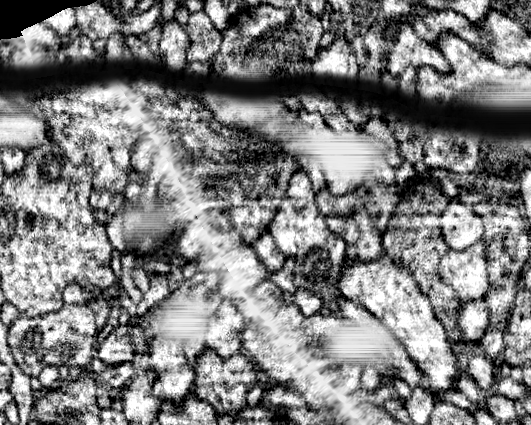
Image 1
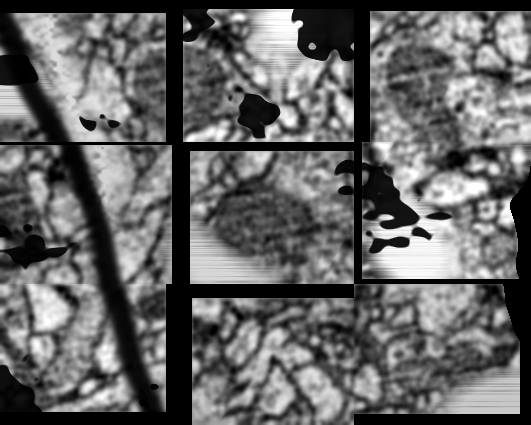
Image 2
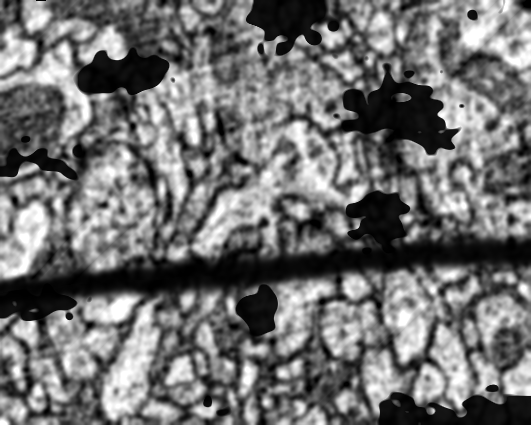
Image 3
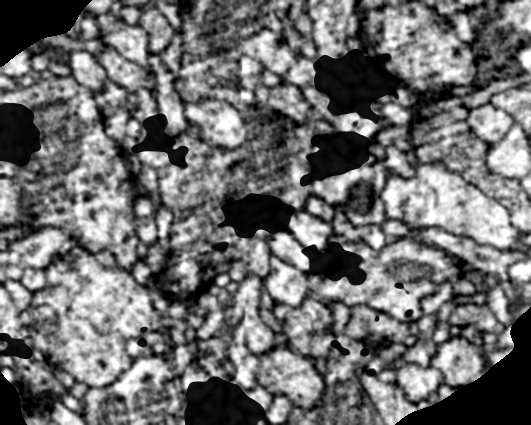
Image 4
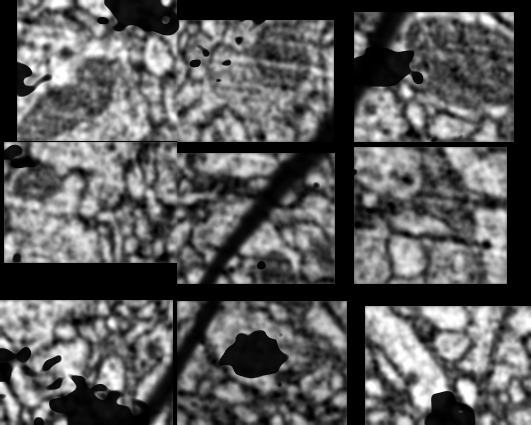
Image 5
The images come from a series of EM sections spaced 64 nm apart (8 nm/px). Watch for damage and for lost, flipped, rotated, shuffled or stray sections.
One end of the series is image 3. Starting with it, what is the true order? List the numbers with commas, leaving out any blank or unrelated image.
3, 5, 1, 4, 2

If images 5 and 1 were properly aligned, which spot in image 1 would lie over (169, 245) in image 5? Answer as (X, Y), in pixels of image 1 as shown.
(175, 242)

